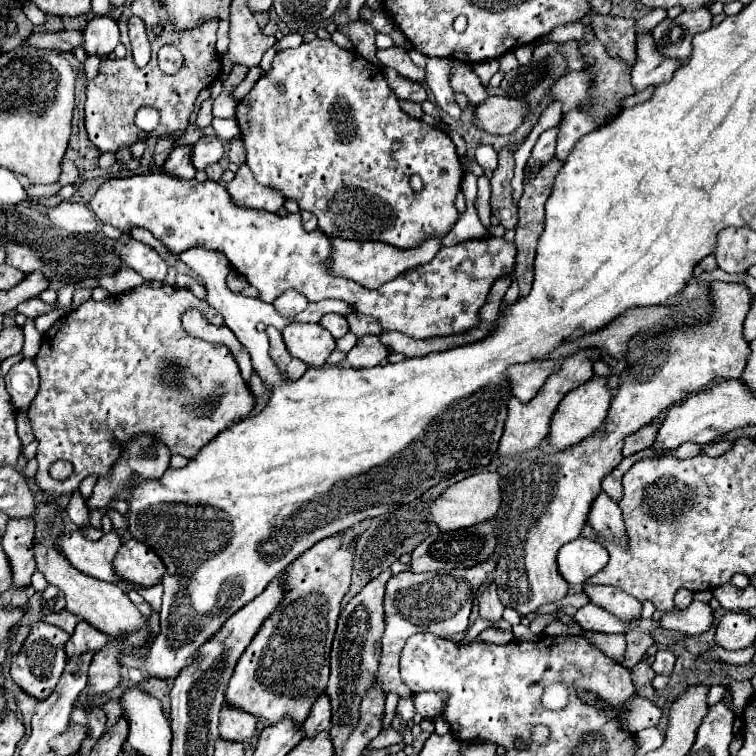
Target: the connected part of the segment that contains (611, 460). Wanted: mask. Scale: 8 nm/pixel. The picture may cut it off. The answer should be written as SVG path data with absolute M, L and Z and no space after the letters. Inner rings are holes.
M709 282L709 298L711 298L711 312L707 320L701 320L693 326L665 326L661 332L647 334L643 340L633 340L629 348L627 362L629 364L619 374L619 386L617 394L611 400L611 408L605 418L605 426L601 432L591 434L591 438L585 438L577 442L575 446L569 446L567 450L543 454L537 460L523 460L513 472L509 472L501 482L501 506L495 514L495 532L497 532L497 566L495 566L495 582L499 600L505 607L514 608L519 616L527 616L535 612L539 606L549 602L559 602L563 596L567 596L569 584L559 576L557 568L557 552L559 548L577 538L583 530L583 524L587 522L587 512L601 492L601 480L615 468L623 456L623 438L637 432L639 428L651 424L661 412L665 412L671 404L681 402L687 394L693 394L707 386L715 378L741 378L746 366L747 358L751 353L749 343L743 338L741 328L743 320L749 312L751 304L751 292L743 282Z

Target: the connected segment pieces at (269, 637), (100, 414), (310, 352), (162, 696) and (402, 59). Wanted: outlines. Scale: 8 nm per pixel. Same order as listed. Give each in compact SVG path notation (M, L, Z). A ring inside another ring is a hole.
M347 528L343 530L343 534L339 532L331 538L319 540L315 548L309 548L307 552L303 552L303 556L299 556L299 560L295 560L295 564L287 566L287 572L283 572L279 578L283 582L285 600L281 600L279 608L275 608L275 612L267 616L267 622L263 622L263 628L259 628L255 640L251 640L251 644L239 658L239 664L235 666L235 672L229 680L225 696L231 706L241 708L253 716L259 716L269 724L279 722L285 716L291 716L295 722L303 722L307 718L309 708L327 688L329 650L337 628L341 600L351 582L355 542L357 542L357 532L353 528Z
M143 284L101 302L87 300L69 316L57 320L53 328L43 334L41 350L35 358L41 386L29 412L33 434L39 442L35 456L39 468L35 478L41 490L55 496L71 494L79 488L85 476L107 476L115 460L119 460L121 444L125 444L133 434L153 434L163 440L173 454L193 458L199 448L219 432L249 416L255 408L255 396L241 378L231 350L221 344L209 344L201 338L193 338L183 330L181 316L189 306L195 306L214 325L224 324L215 308L205 300L195 298L189 290L171 286L151 288ZM57 460L69 460L73 464L73 474L67 480L59 482L49 476L49 466Z
M291 322L283 328L287 350L307 366L323 366L335 350L333 336L319 324Z
M145 680L143 682L143 688L145 688L145 692L149 692L151 696L155 696L161 702L161 706L163 706L163 710L167 714L167 708L169 708L169 688L171 688L171 684L161 682L161 680L157 680L157 682Z
M385 48L385 50L377 50L377 58L387 66L387 68L393 68L397 70L401 76L409 78L409 80L415 80L415 82L423 82L425 80L425 70L423 68L417 68L409 54L401 48Z

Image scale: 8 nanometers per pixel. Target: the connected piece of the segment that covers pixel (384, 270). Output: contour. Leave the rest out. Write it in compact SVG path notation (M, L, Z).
M331 238L331 274L353 280L365 288L379 288L381 284L393 280L405 270L427 264L441 248L441 238L429 238L421 246L413 250L399 250L395 246L383 242L359 242L359 240L343 240Z

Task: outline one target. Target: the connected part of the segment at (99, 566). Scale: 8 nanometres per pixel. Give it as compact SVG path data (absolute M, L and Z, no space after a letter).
M81 530L65 532L59 536L59 550L67 556L67 560L77 570L97 580L105 580L113 584L123 584L123 580L119 580L119 576L115 576L115 570L111 568L111 560L115 558L119 546L121 546L121 540L113 532L105 534L97 542L83 538Z

